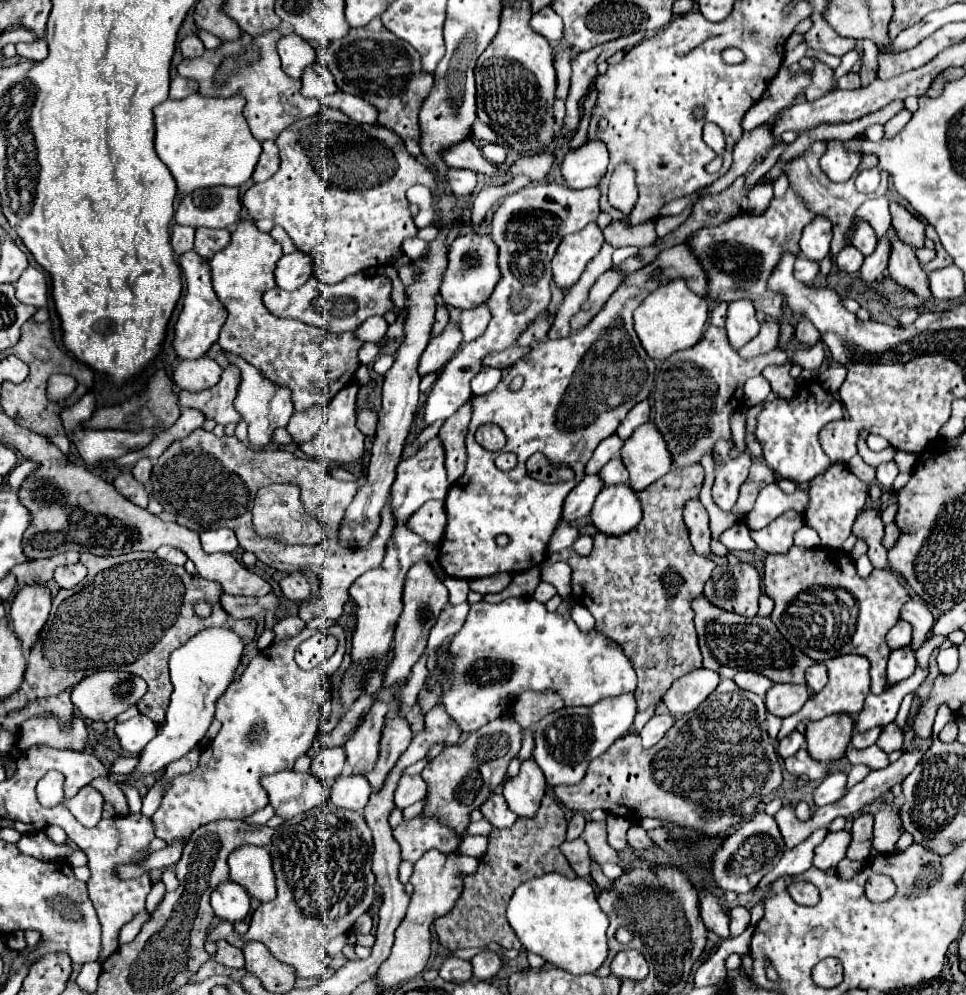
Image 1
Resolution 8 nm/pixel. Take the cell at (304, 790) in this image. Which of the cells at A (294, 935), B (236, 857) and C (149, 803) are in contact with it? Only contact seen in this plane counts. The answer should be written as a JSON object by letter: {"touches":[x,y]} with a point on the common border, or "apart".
{"A":{"touches":[308,810]},"B":"apart","C":"apart"}

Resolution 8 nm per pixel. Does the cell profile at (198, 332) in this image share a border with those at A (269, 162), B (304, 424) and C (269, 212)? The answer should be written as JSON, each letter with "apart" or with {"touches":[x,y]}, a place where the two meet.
{"A":"apart","B":"apart","C":"apart"}

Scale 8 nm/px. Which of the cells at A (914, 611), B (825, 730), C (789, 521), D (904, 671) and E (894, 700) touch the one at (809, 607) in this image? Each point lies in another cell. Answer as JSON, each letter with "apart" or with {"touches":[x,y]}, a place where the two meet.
{"A":{"touches":[902,606]},"B":"apart","C":{"touches":[781,553]},"D":{"touches":[886,668]},"E":{"touches":[879,693]}}

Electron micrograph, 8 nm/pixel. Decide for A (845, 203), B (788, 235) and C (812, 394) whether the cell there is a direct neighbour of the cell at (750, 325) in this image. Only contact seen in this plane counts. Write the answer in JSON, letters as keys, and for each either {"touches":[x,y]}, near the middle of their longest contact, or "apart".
{"A":"apart","B":{"touches":[747,300]},"C":"apart"}

